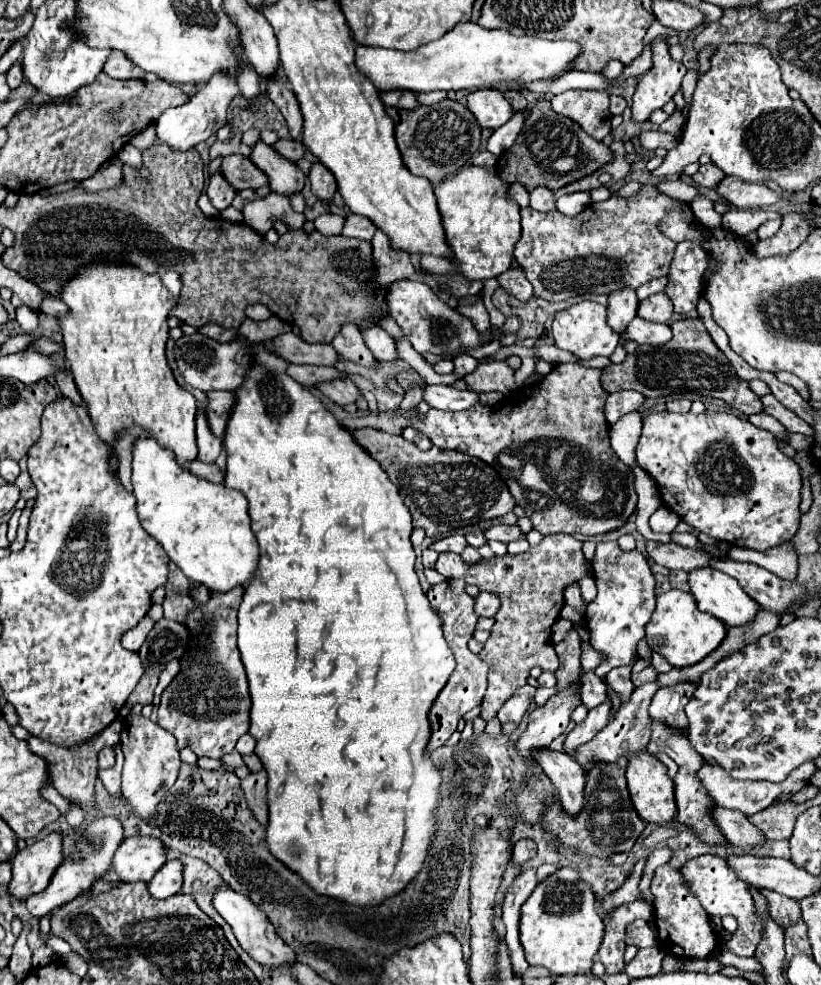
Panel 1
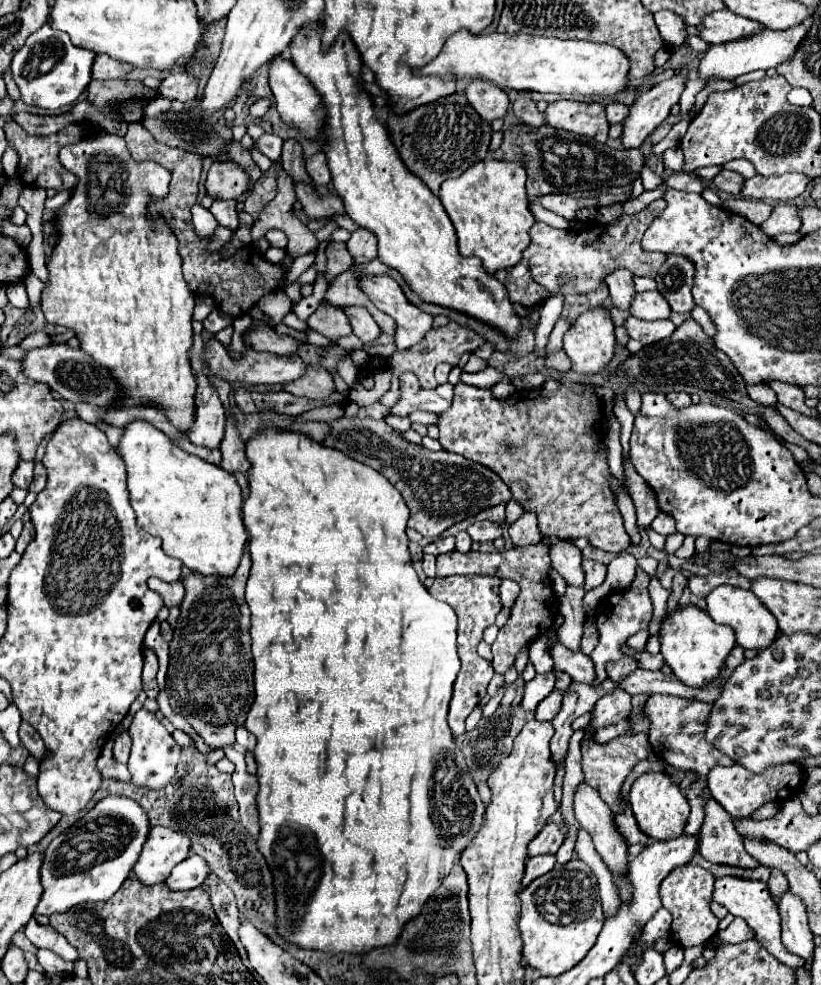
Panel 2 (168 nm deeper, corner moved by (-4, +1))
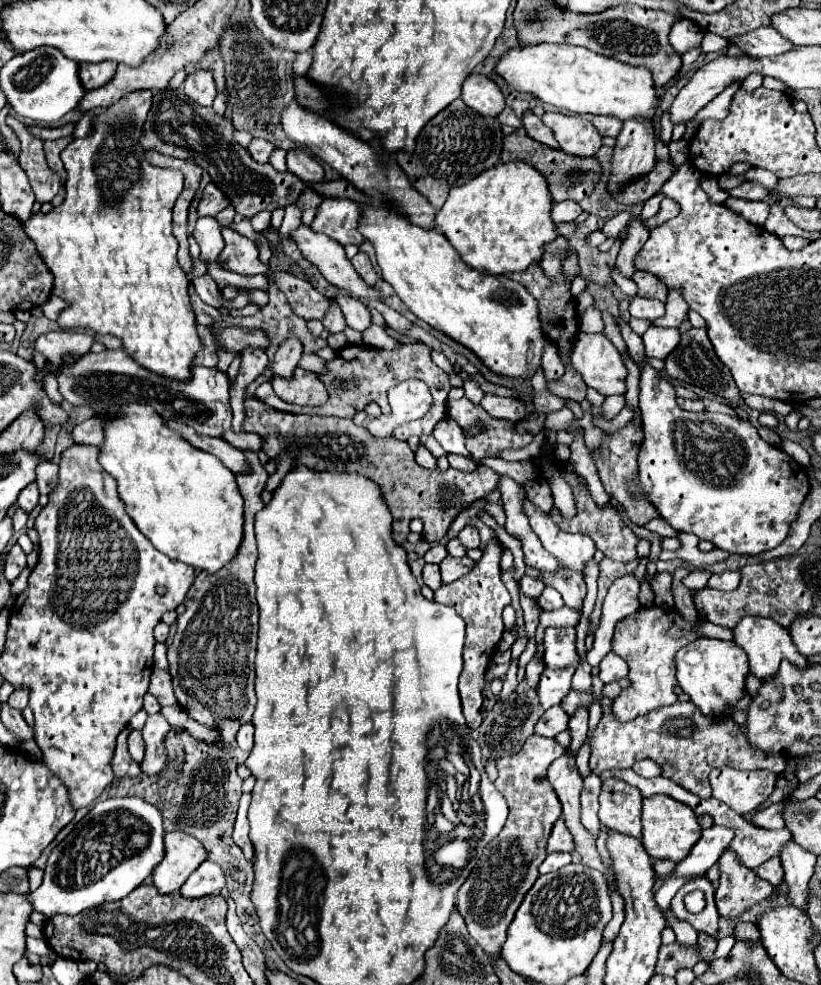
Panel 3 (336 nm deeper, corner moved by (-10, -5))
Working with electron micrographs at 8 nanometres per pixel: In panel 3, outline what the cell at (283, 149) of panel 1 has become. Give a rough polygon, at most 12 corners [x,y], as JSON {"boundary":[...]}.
{"boundary":[[253,139],[247,149],[255,161],[267,163],[277,147]]}

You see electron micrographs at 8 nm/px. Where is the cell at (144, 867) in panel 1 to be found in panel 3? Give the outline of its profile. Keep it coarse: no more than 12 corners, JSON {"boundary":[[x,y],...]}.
{"boundary":[[187,833],[165,835],[165,857],[153,869],[159,893],[179,891],[207,859]]}

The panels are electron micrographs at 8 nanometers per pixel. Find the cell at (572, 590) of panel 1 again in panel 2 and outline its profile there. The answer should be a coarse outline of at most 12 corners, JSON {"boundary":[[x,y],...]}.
{"boundary":[[573,541],[549,543],[553,569],[567,585],[583,587],[581,551]]}

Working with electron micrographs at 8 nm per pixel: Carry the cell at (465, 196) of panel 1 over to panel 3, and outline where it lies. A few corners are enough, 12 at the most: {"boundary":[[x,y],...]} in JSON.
{"boundary":[[525,161],[453,187],[437,229],[469,267],[519,273],[557,237]]}

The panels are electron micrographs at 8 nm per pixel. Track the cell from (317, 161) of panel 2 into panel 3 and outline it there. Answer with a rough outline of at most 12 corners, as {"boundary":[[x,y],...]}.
{"boundary":[[301,149],[287,153],[287,167],[305,183],[325,179],[321,163]]}

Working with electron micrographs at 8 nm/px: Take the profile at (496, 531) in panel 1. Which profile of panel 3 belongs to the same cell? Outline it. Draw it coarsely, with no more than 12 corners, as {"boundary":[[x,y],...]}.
{"boundary":[[465,527],[457,537],[467,549],[481,545],[479,529]]}

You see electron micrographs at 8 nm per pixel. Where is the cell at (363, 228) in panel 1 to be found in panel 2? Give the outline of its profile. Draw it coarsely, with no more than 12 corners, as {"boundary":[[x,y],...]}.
{"boundary":[[357,229],[347,241],[355,265],[377,257],[375,235]]}

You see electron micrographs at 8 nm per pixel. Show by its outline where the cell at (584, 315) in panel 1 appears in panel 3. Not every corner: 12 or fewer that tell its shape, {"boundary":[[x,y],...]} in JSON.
{"boundary":[[579,331],[571,365],[601,395],[623,395],[627,367],[603,333]]}

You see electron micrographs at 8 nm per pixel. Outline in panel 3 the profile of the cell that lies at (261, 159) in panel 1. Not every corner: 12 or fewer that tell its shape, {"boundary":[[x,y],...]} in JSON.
{"boundary":[[325,197],[311,229],[361,245],[355,201]]}

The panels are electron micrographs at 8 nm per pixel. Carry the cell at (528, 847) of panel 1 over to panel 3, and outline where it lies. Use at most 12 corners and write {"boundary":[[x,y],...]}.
{"boundary":[[563,819],[553,825],[547,853],[573,851]]}

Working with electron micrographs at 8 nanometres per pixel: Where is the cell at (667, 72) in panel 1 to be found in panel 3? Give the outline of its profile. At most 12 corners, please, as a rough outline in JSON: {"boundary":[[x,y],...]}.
{"boundary":[[629,119],[617,135],[607,191],[655,165],[653,119]]}

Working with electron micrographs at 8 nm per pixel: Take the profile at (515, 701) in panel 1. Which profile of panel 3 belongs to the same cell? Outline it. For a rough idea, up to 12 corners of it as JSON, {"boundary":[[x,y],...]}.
{"boundary":[[545,669],[537,695],[543,711],[571,691],[575,669]]}

